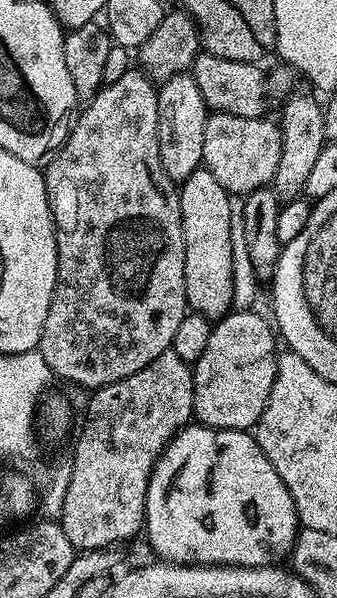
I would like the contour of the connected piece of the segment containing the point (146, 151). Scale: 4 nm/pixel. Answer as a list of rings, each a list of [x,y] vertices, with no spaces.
[[[131,68],[120,76],[120,80],[108,82],[98,91],[95,98],[85,103],[70,127],[66,142],[50,159],[44,170],[46,194],[50,198],[50,212],[54,215],[54,235],[58,249],[58,275],[52,304],[48,308],[48,320],[44,320],[44,336],[40,336],[37,350],[44,356],[51,375],[55,379],[67,378],[78,386],[87,386],[87,391],[99,390],[101,386],[116,384],[132,372],[140,372],[156,356],[167,353],[174,345],[176,327],[188,312],[184,292],[184,232],[180,216],[179,187],[164,170],[164,160],[160,160],[160,136],[158,135],[158,86],[153,78],[141,68]]]

